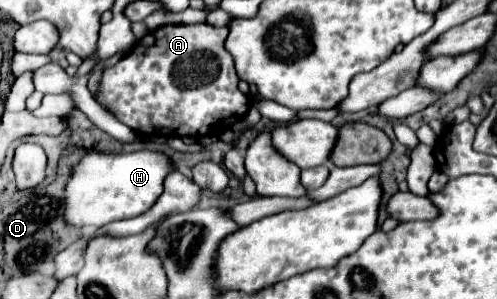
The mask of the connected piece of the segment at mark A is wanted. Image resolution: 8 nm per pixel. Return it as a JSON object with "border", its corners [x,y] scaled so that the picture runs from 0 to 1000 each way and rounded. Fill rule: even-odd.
{"border":[[[421,77],[332,84],[300,104],[231,224],[211,231],[187,324],[235,405],[284,452],[445,452],[505,351],[505,331],[477,291],[481,258],[469,191],[449,157],[453,124],[457,90],[429,90]]]}

